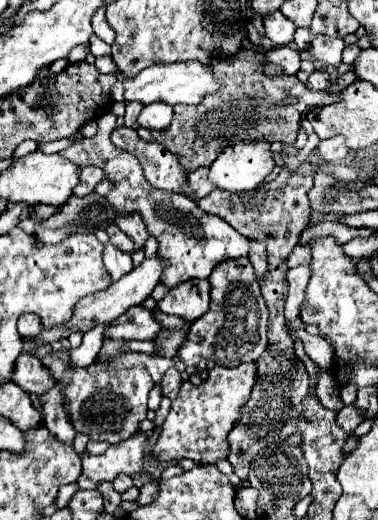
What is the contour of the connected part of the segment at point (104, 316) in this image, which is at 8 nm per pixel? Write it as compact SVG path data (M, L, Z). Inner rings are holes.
M154 256L150 260L144 260L140 266L136 266L132 272L128 272L126 276L122 276L118 282L112 282L104 292L96 292L96 294L90 294L86 298L82 298L76 306L74 306L74 312L72 312L72 318L60 326L52 326L52 328L42 328L38 336L32 336L32 338L22 338L22 340L30 340L34 342L36 346L44 346L44 344L50 344L50 342L56 342L56 340L62 340L62 338L68 338L72 332L88 332L90 328L98 326L98 324L108 324L112 320L116 320L120 314L124 314L128 308L132 306L138 306L140 302L144 302L150 292L154 290L154 286L158 284L160 276L162 276L162 270L164 270L164 262Z

